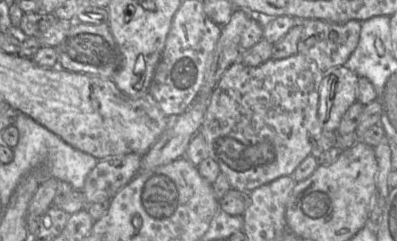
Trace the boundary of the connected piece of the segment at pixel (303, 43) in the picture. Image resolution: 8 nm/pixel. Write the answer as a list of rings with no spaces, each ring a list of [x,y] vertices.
[[[306,19],[298,21],[298,23],[303,25],[298,52],[312,59],[325,73],[332,68],[344,65],[349,59],[358,45],[362,22],[350,20],[346,23],[332,23],[319,19]]]

